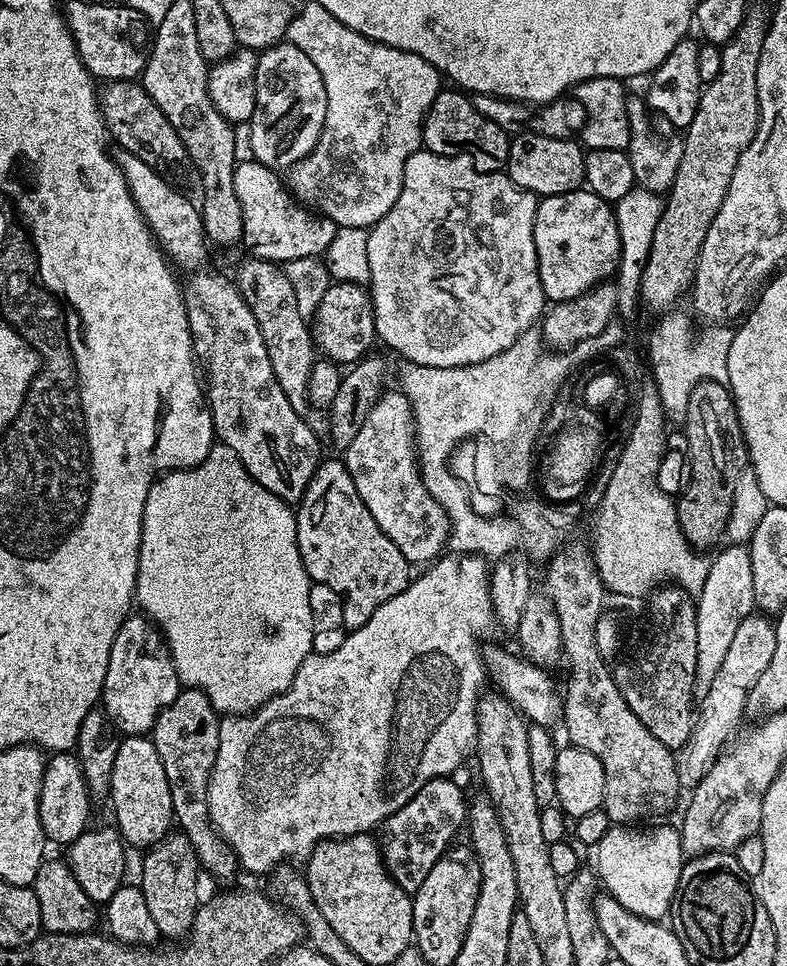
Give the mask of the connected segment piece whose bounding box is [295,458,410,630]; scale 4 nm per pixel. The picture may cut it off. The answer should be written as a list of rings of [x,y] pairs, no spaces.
[[[321,459],[320,465],[314,470],[314,478],[310,478],[310,486],[306,486],[306,494],[298,501],[295,513],[298,550],[308,571],[308,579],[317,585],[325,584],[344,595],[344,601],[340,604],[340,616],[344,619],[345,629],[360,628],[370,618],[370,614],[382,606],[382,602],[406,590],[410,582],[408,559],[402,550],[398,550],[398,546],[394,546],[394,542],[390,542],[390,538],[386,538],[386,534],[382,534],[370,510],[366,510],[366,502],[362,502],[354,486],[354,478],[350,478],[343,459]]]

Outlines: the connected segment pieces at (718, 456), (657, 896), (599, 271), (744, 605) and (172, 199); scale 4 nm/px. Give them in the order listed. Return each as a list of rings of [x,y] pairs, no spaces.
[[[703,379],[694,386],[690,394],[689,416],[685,418],[682,431],[688,435],[686,455],[690,461],[690,475],[676,500],[678,522],[689,544],[712,544],[725,535],[738,478],[750,464],[736,403],[719,379]]]
[[[660,824],[657,828],[640,827],[644,826],[612,826],[608,829],[608,833],[594,847],[594,871],[603,891],[622,902],[626,910],[647,920],[663,921],[669,915],[672,901],[676,899],[676,887],[686,863],[684,847],[680,845],[680,830],[668,824]]]
[[[587,190],[543,197],[536,205],[534,246],[542,290],[549,301],[578,298],[617,271],[620,242],[613,205]]]
[[[728,544],[727,547],[714,559],[711,559],[706,576],[706,583],[696,596],[696,625],[698,626],[698,663],[695,671],[696,695],[707,697],[713,690],[715,678],[722,668],[724,658],[737,633],[737,629],[748,616],[755,611],[754,582],[752,580],[752,565],[747,545]]]
[[[123,150],[117,153],[114,159],[126,178],[126,186],[165,256],[177,269],[185,268],[186,271],[192,272],[195,268],[202,267],[209,245],[206,243],[204,218],[200,215],[197,201],[194,202],[190,197],[183,196],[174,185],[167,184],[160,177],[163,175],[157,169],[146,166],[142,158],[134,158],[134,154]]]

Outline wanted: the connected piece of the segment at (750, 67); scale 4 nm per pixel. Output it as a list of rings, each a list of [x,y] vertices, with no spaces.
[[[755,12],[744,16],[734,38],[721,47],[719,75],[703,87],[699,108],[684,132],[682,162],[666,194],[641,278],[641,303],[657,312],[677,305],[674,303],[683,295],[685,297],[695,283],[696,259],[705,241],[706,231],[721,209],[742,150],[750,144],[757,130],[760,118],[760,103],[757,102],[758,61],[770,18],[767,13]]]

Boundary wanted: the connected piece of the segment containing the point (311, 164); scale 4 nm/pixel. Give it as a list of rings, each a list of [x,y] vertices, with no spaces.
[[[315,2],[301,3],[299,14],[290,22],[286,40],[287,43],[298,46],[302,50],[302,54],[306,54],[306,58],[310,58],[310,62],[314,62],[314,66],[318,66],[318,74],[322,74],[322,86],[326,86],[326,122],[322,126],[322,134],[318,138],[314,150],[310,150],[308,156],[292,165],[286,176],[287,187],[300,204],[324,216],[329,216],[337,226],[369,229],[387,214],[390,206],[394,206],[394,202],[398,202],[398,194],[402,190],[402,178],[406,170],[406,158],[410,158],[410,154],[421,151],[422,126],[434,98],[442,91],[442,84],[440,84],[442,73],[434,66],[430,66],[430,62],[426,62],[426,58],[418,58],[418,54],[410,54],[401,48],[386,46],[382,42],[374,42],[370,38],[358,34],[358,30],[352,30],[350,26],[346,26],[338,18],[334,18],[334,14],[330,14],[330,10],[326,10],[326,6],[320,6]]]

